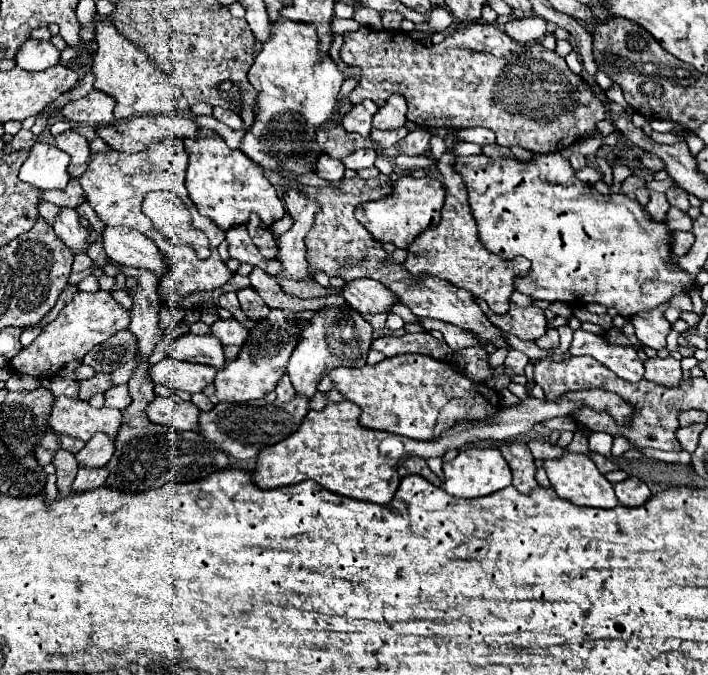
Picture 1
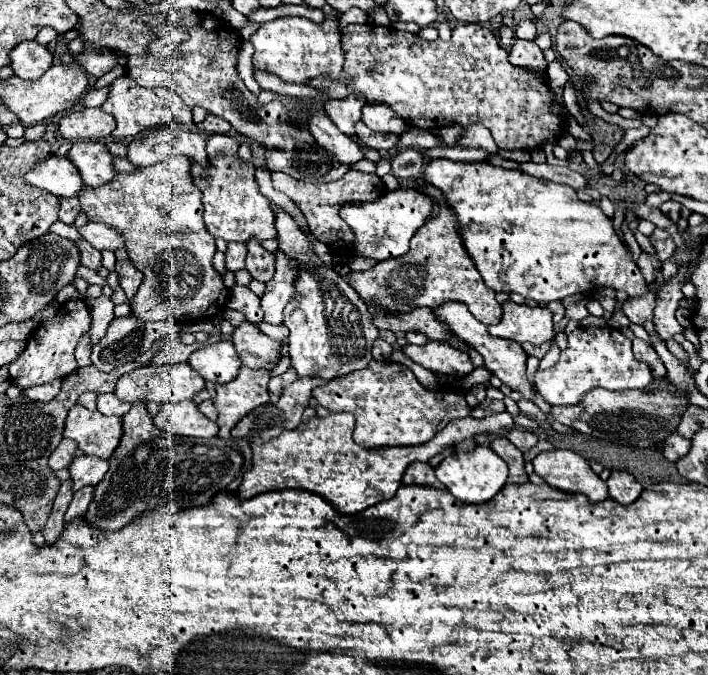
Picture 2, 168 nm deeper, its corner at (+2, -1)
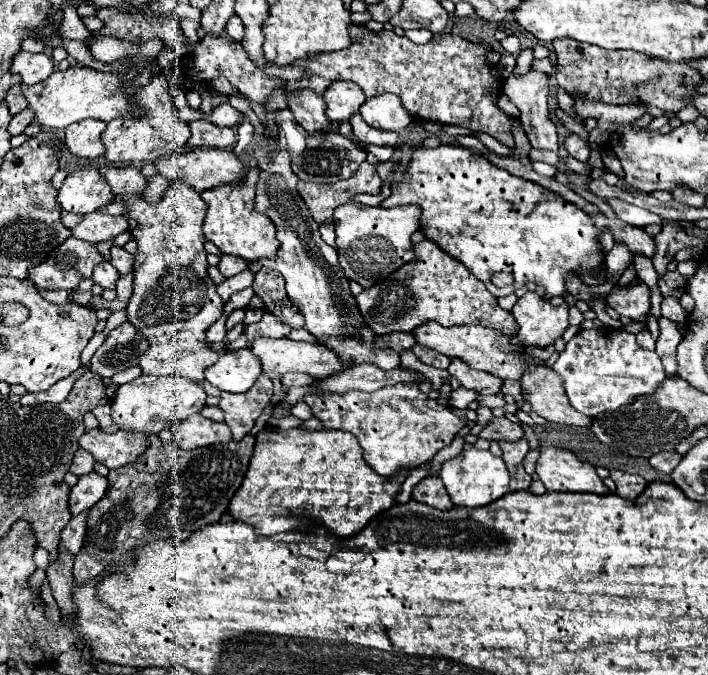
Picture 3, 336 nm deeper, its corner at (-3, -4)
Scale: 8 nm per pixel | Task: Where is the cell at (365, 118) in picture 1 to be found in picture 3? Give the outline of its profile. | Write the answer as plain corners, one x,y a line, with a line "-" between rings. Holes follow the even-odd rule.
336,82
324,94
326,116
334,124
338,124
342,120
350,120
354,114
358,114
364,100
366,100
366,96
360,90
360,86
356,86
352,82

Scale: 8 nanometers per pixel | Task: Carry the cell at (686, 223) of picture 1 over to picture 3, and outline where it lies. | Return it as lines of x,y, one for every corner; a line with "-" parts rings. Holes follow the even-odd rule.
610,198
608,204
610,204
612,210
618,214
620,220
624,220
626,224
632,224
632,226
644,228
644,226
648,226
648,224
660,224
660,222
662,222
656,214
652,214
652,212
648,212
648,210
644,210
644,208
638,208
638,206
634,206
634,204
628,204
628,202
624,202
624,200

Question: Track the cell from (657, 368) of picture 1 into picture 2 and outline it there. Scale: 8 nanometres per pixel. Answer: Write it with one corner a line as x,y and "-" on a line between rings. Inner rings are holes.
635,337
633,339
633,353
635,353
635,357
639,357
639,361
647,361
647,365
651,365
651,369
655,369
655,379
659,379
667,373
665,365
661,363
659,355
653,351
649,341

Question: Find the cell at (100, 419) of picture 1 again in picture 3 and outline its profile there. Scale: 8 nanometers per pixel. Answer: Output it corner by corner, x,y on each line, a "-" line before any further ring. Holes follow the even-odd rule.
94,428
84,432
78,444
88,450
96,462
102,462
110,470
134,462
146,450
146,438
142,432
124,430
108,434
100,428

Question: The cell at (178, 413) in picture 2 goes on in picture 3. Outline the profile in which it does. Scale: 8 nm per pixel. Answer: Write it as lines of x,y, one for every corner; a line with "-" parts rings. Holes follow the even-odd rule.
200,414
190,416
188,420
182,420
174,428
174,442
182,450
194,450
210,444
226,444
230,440
232,440
230,428
224,422
220,424

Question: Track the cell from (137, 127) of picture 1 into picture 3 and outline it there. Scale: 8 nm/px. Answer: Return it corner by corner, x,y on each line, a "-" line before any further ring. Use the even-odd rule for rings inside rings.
196,148
192,152
184,150
182,154
170,154
170,156
156,160
154,166
156,166
158,174
162,174
168,180
184,178
196,192
202,192
202,190
208,190
208,188
214,188
220,184
232,184
244,176
242,162
232,152
220,150
220,148

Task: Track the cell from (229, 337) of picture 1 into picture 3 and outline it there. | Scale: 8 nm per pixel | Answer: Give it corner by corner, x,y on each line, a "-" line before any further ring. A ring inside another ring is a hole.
260,336
260,340
252,342
252,352
260,358
262,372
280,376
286,372
304,372
314,378
326,378
342,370
338,356
320,344

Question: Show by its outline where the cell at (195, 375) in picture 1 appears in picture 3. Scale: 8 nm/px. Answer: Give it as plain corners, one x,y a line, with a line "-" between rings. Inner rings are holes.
138,376
132,382
118,386
112,400
112,418
124,430
136,432
152,432
158,434
162,428
178,424
188,416
200,412
206,404
206,392
200,382
188,380
184,376

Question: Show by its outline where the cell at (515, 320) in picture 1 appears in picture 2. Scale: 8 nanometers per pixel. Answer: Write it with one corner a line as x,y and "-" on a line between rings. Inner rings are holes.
507,299
503,303
503,317
499,325
489,327
489,333
517,343
529,341
533,345
541,345
555,337
553,313
545,307
529,307
527,303

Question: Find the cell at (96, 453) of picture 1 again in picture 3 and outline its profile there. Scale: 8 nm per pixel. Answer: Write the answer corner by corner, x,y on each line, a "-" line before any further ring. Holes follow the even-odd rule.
96,472
84,474
78,478
78,484
70,492
70,512
72,516
80,514
86,508
92,508
108,488
108,480

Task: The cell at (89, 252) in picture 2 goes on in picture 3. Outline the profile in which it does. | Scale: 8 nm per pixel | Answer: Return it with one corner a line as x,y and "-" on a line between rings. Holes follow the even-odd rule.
102,262
94,268
94,282
100,284
102,288
114,288
116,280
120,278
120,274
116,272
116,268
110,262

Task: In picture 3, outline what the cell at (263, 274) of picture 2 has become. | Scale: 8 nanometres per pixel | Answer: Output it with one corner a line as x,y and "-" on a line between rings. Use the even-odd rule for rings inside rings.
260,268
254,276
254,294
260,296
266,304
266,310
280,316
292,328
302,328
304,320
300,318
296,306
288,300
284,290
284,278
272,268

